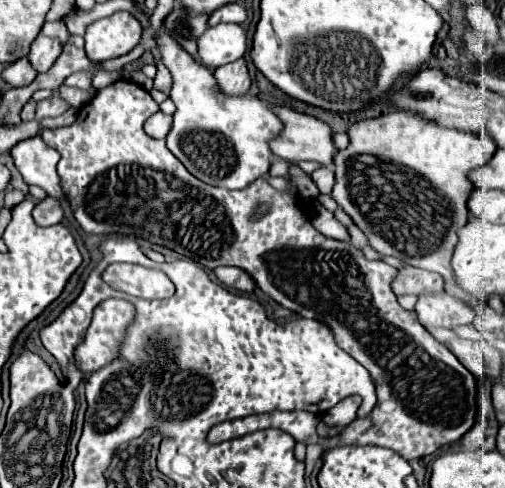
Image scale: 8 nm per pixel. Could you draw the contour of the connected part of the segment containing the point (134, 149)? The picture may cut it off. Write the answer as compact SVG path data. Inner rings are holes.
M117 80L115 84L97 90L97 94L79 110L77 120L71 126L41 132L43 142L61 154L57 172L79 226L87 234L123 234L151 240L153 244L175 250L209 270L215 270L219 264L243 268L253 276L257 286L281 306L303 318L319 320L329 326L337 346L369 370L379 400L373 412L353 420L343 436L321 440L325 450L341 444L373 444L391 448L405 460L413 460L433 454L439 446L451 444L471 430L477 418L475 376L447 346L437 342L417 322L415 312L399 306L391 288L399 270L385 262L369 262L359 248L347 242L325 238L313 222L307 220L313 212L301 198L299 186L291 176L287 176L287 190L271 188L265 178L259 178L243 190L225 190L199 182L179 160L175 160L165 146L165 140L153 140L143 132L143 122L157 110L157 102L143 86ZM257 204L269 204L271 210L267 216L253 222L251 214Z

